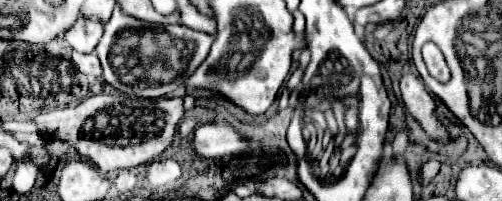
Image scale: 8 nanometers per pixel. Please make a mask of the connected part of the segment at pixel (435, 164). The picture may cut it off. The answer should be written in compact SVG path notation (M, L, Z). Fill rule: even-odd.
M429 160L425 165L423 165L423 169L421 169L421 179L427 183L431 177L435 177L437 173L439 173L441 167L441 163L438 160Z

